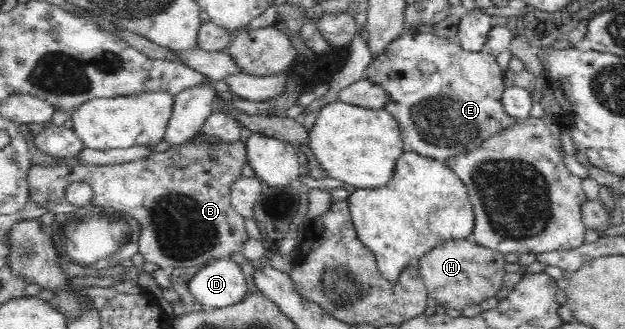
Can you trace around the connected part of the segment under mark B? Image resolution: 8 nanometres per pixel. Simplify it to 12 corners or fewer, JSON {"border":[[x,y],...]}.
{"border":[[184,142],[104,166],[33,165],[29,200],[130,214],[147,266],[242,253],[231,186],[247,142]]}

